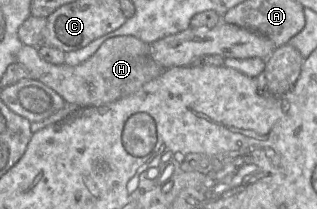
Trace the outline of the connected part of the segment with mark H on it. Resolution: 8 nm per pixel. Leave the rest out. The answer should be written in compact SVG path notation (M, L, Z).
M117 36L106 40L89 59L77 66L48 63L40 56L38 47L26 45L23 45L17 53L16 62L27 68L31 79L41 81L58 93L67 104L77 106L77 108L101 106L115 102L138 91L144 84L157 78L165 70L151 57L150 46L133 36Z

